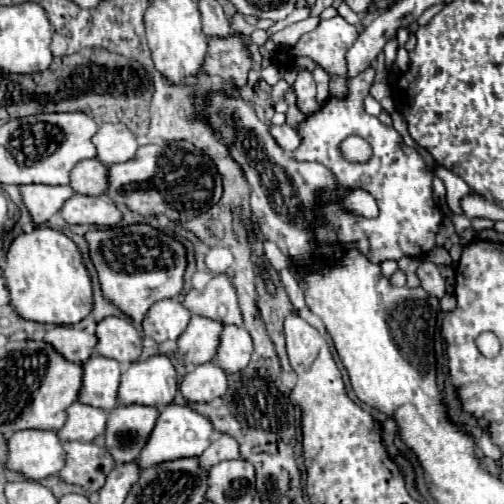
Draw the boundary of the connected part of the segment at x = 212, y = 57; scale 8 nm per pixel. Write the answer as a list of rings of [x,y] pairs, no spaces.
[[[240,34],[208,38],[208,52],[206,60],[202,62],[202,72],[220,76],[242,92],[248,86],[248,74],[252,68],[254,60]]]

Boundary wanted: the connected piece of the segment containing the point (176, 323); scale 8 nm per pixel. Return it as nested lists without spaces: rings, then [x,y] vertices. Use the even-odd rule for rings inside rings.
[[[176,298],[160,300],[146,314],[146,320],[142,322],[142,332],[146,338],[152,338],[156,342],[176,340],[186,330],[190,318],[192,312]]]

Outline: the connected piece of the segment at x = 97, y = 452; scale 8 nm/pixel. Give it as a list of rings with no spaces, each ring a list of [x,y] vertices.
[[[66,442],[66,466],[60,478],[68,484],[78,484],[90,492],[98,492],[114,468],[114,458],[94,442]]]

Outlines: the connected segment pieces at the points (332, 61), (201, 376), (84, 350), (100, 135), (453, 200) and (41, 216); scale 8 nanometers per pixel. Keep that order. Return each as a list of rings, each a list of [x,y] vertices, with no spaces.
[[[336,16],[330,20],[320,20],[320,24],[312,32],[304,34],[298,40],[298,44],[294,48],[290,48],[288,52],[292,56],[308,56],[308,58],[316,60],[328,74],[346,74],[346,60],[344,58],[356,38],[358,38],[358,30],[352,24],[348,24],[342,16]]]
[[[206,362],[188,370],[180,384],[180,392],[190,402],[210,402],[224,396],[228,388],[228,374],[216,362]]]
[[[54,326],[46,340],[70,362],[84,364],[98,344],[98,338],[86,330],[78,330],[74,326]]]
[[[104,124],[92,138],[96,150],[98,150],[98,160],[104,164],[118,164],[134,158],[134,152],[138,150],[136,134],[126,128],[124,124]]]
[[[440,166],[434,174],[436,174],[438,178],[442,178],[442,182],[444,182],[444,186],[446,186],[446,192],[448,192],[448,208],[456,214],[456,204],[458,204],[464,196],[474,194],[472,188],[470,188],[460,176],[452,174],[450,170],[446,170],[446,168],[442,168],[442,166]]]
[[[28,184],[22,186],[22,200],[36,222],[36,226],[42,226],[62,210],[62,204],[74,194],[70,186],[46,186],[46,184]]]

